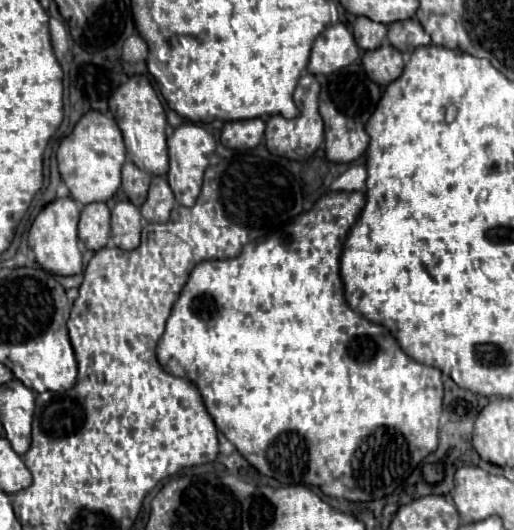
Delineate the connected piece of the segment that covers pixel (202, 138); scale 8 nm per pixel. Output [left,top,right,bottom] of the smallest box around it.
[167,124,215,206]

